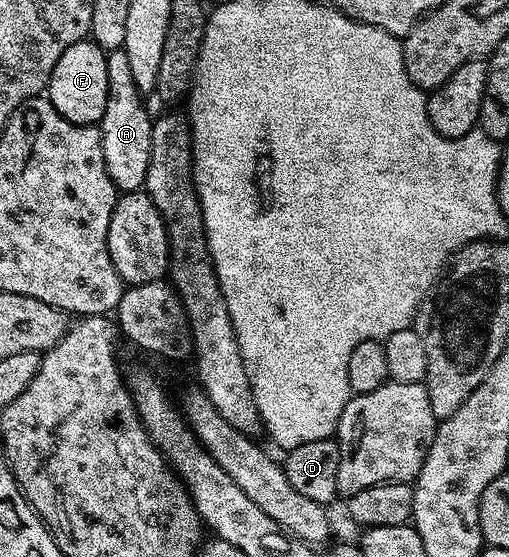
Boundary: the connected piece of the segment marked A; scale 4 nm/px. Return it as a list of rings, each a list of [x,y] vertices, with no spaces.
[[[123,50],[107,53],[108,97],[104,117],[99,122],[102,150],[106,154],[106,168],[114,186],[120,192],[139,192],[144,187],[146,166],[150,166],[150,142],[153,117],[144,109],[145,97],[134,86],[130,75],[130,61]]]

